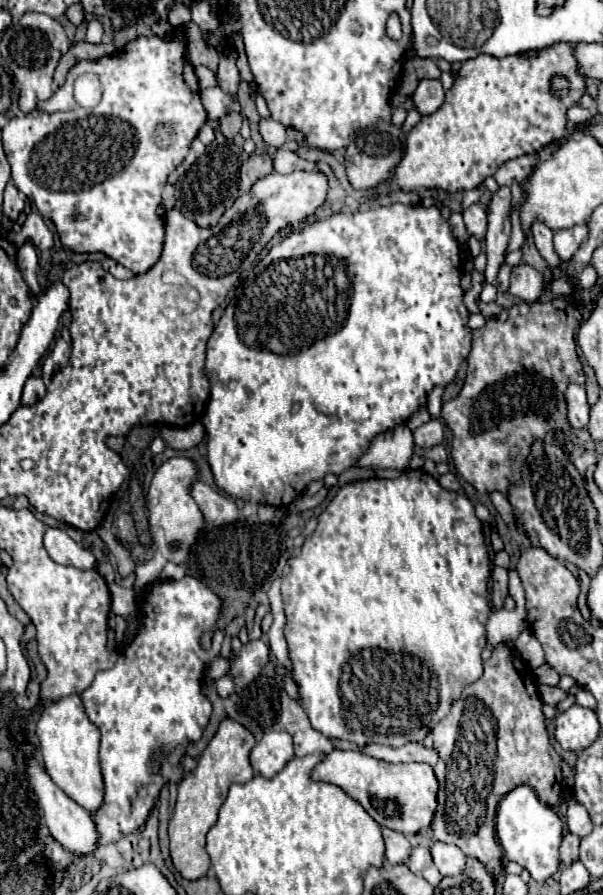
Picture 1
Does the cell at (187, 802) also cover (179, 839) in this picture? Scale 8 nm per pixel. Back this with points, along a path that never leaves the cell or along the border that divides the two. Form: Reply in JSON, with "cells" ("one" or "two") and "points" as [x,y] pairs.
{"cells":"one","points":[[180,820]]}

